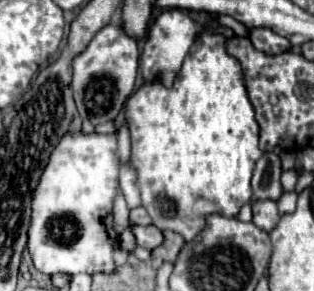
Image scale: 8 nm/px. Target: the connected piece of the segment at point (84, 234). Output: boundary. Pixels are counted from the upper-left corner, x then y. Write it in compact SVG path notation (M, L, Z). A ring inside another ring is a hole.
M65 133L53 149L37 189L31 197L31 221L27 249L33 265L45 275L77 275L77 273L115 273L113 253L119 245L119 235L113 227L113 201L121 193L117 185L119 155L117 137L103 133ZM65 215L67 221L79 223L79 233L71 243L51 239L51 219ZM111 233L115 235L111 239Z

